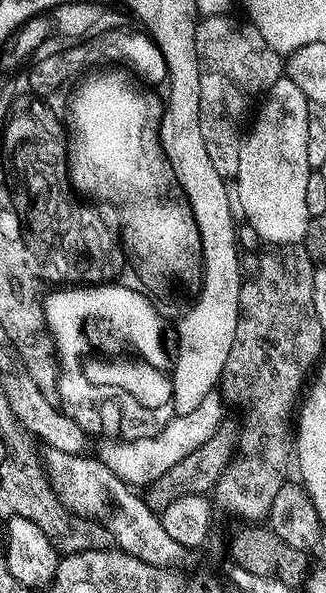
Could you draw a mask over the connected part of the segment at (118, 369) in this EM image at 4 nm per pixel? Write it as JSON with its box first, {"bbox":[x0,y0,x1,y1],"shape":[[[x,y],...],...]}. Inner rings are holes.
{"bbox":[44,284,172,438],"shape":[[[118,284],[62,287],[59,293],[51,297],[49,294],[44,301],[46,326],[58,348],[61,369],[58,390],[62,396],[62,412],[87,435],[94,435],[102,429],[102,409],[108,408],[113,401],[129,403],[131,414],[124,414],[122,421],[126,425],[131,424],[130,429],[134,432],[131,434],[139,438],[153,434],[159,428],[160,418],[152,415],[149,407],[144,408],[143,402],[138,401],[138,393],[126,393],[126,389],[116,388],[116,383],[122,381],[122,373],[126,373],[126,377],[134,377],[134,381],[158,385],[158,389],[167,389],[172,381],[157,364],[138,365],[134,357],[130,357],[130,349],[134,349],[134,344],[151,343],[146,338],[146,329],[142,329],[142,325],[134,325],[134,321],[150,321],[150,334],[157,338],[160,333],[160,315],[150,306],[149,296],[143,295],[137,288],[125,289]],[[126,333],[130,333],[130,337],[126,337]],[[154,377],[158,377],[158,381],[154,381]],[[133,416],[139,416],[138,421],[134,421]]]}

